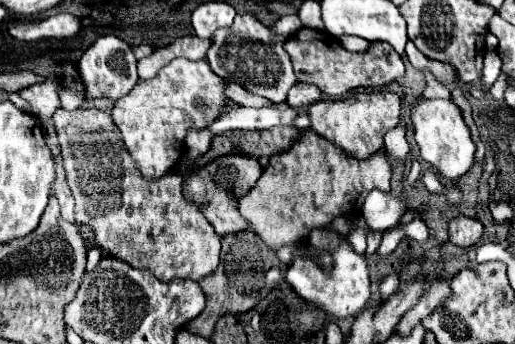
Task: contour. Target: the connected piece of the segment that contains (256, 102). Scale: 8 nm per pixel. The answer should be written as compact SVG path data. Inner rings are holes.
M226 82L226 98L234 104L240 104L240 106L272 106L266 98L260 98L256 94L250 94L248 90L244 90L240 84L234 84L234 82Z

